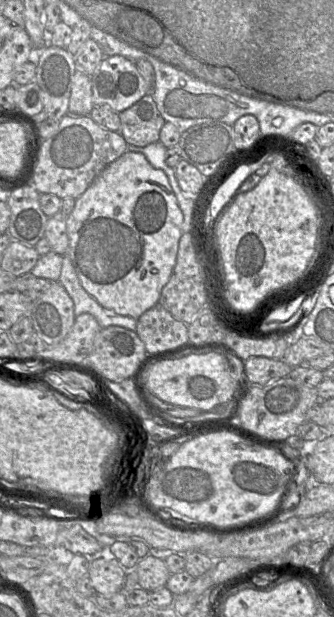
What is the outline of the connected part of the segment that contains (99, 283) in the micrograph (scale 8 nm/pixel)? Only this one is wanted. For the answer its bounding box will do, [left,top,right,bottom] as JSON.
[66,151,183,320]

